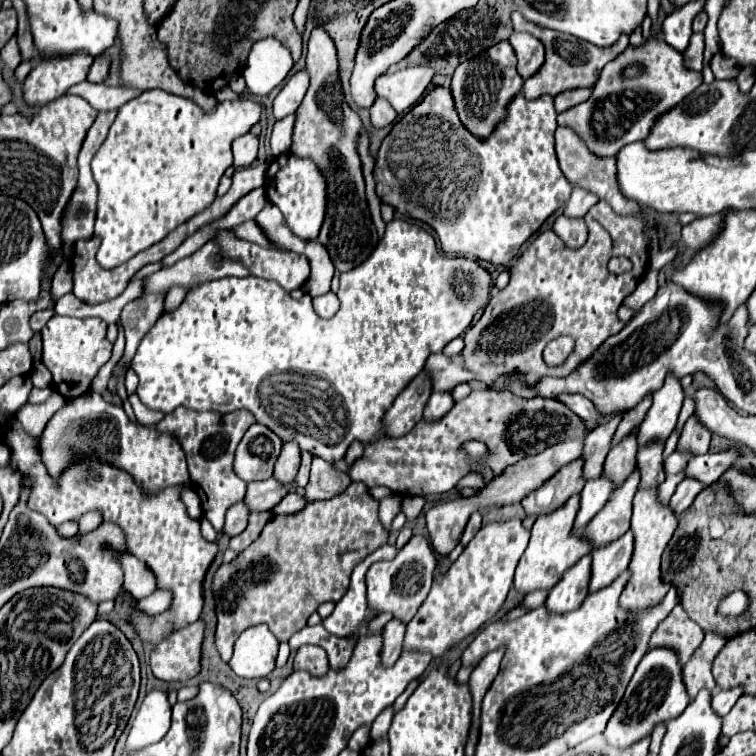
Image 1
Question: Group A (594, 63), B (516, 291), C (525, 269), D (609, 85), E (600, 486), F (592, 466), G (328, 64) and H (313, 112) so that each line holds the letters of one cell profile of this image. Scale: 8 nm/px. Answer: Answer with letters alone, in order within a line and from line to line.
A
B C
D
E
F
G H

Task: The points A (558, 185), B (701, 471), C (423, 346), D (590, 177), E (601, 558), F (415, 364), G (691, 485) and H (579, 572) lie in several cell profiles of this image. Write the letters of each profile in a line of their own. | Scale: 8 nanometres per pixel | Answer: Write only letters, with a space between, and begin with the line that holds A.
A
B
C F
D
E
G
H

